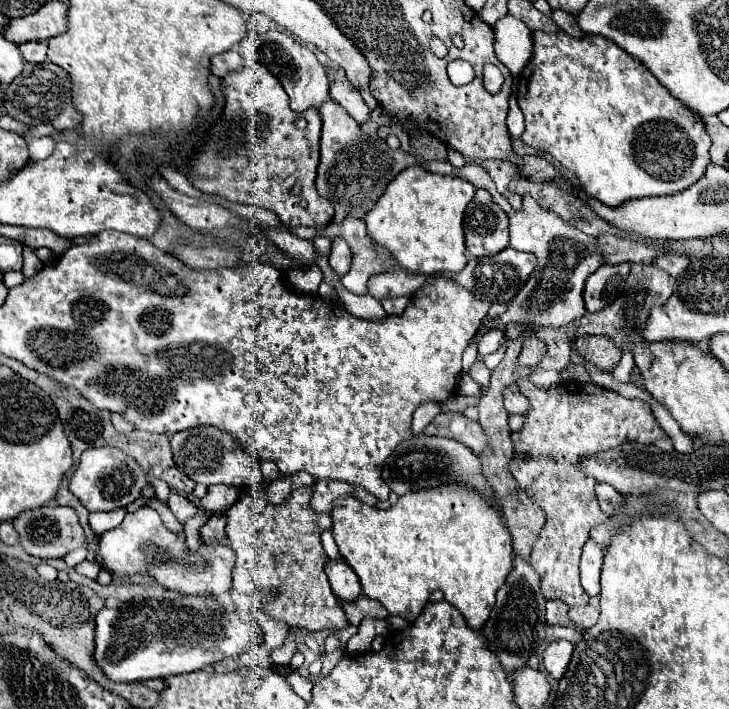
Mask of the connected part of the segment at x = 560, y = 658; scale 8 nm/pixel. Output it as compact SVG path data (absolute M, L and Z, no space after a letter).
M554 640L548 644L544 652L544 666L556 680L564 676L568 662L572 660L572 652L574 652L574 644L570 644L568 640Z

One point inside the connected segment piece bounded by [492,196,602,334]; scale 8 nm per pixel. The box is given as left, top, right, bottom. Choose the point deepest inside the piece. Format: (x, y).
(552, 297)

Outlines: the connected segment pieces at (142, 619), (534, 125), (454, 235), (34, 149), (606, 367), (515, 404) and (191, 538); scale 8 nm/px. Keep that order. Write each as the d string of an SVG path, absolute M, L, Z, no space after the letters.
M176 596L170 600L148 598L144 602L122 604L122 608L102 608L96 614L94 630L94 652L92 658L104 676L112 682L142 682L149 679L168 678L174 674L186 674L202 670L208 664L216 664L222 658L236 656L250 644L262 644L262 628L252 622L242 622L234 612L218 608L214 598Z
M534 32L534 56L520 74L518 106L524 114L524 144L548 154L580 182L580 190L610 208L632 198L670 196L698 182L710 164L710 136L702 118L676 100L636 58L604 36L572 38L566 32Z
M408 166L402 170L402 174L396 176L394 182L386 188L386 192L380 196L380 202L366 214L366 226L368 234L372 240L392 252L392 256L398 260L398 264L412 272L412 274L422 274L422 276L432 276L438 272L450 272L458 274L466 266L466 240L464 240L464 210L468 202L474 196L474 186L462 178L452 178L452 176L438 176L432 174L420 166Z
M48 136L28 142L28 152L30 152L32 160L44 160L52 154L52 150L54 150L54 140Z
M576 338L574 342L576 352L592 366L596 366L602 372L612 372L620 362L620 350L608 342L608 338Z
M516 384L504 390L504 408L508 410L508 414L526 414L530 410L528 398L518 390Z
M192 518L184 524L184 536L186 536L186 542L188 542L188 548L192 554L198 554L200 552L200 534L198 534L198 528L206 524L206 518Z

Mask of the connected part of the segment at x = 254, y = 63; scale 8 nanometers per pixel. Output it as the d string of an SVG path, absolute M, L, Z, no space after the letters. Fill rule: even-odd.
M248 60L240 72L232 72L222 80L222 94L224 94L224 108L220 118L206 130L206 136L202 142L198 142L190 152L184 152L182 158L186 160L186 174L192 180L194 188L202 194L218 196L230 202L238 204L250 204L260 206L270 212L274 212L280 222L286 228L298 228L298 226L312 226L312 228L324 228L332 220L332 204L326 198L320 198L314 186L318 158L320 158L320 114L318 110L310 108L302 114L290 110L288 94L276 82L276 78L260 66L258 60ZM298 118L304 118L308 126L304 130L298 130L294 122ZM294 184L302 186L300 194L294 194Z

